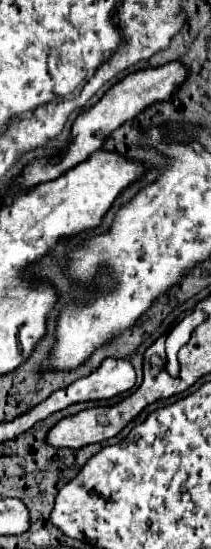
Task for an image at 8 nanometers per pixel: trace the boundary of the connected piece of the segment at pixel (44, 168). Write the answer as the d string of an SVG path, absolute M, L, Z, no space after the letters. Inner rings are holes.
M170 62L170 64L164 64L160 68L150 68L150 70L138 70L138 72L132 72L128 74L124 80L120 80L118 84L114 84L98 104L94 104L94 108L82 112L76 122L72 124L72 142L66 150L66 154L60 158L50 158L50 160L36 160L32 162L30 166L26 166L24 170L24 176L18 180L18 186L16 190L20 188L26 188L26 186L34 186L34 184L40 184L44 180L52 180L52 178L58 178L60 174L68 172L70 168L74 168L76 164L88 160L88 156L100 148L104 148L104 138L102 136L108 136L112 130L120 128L124 122L128 120L134 120L138 114L142 114L148 106L156 104L156 102L166 102L168 98L172 98L172 94L176 94L176 90L184 84L184 78L190 76L190 70L186 70L188 66L184 66L182 62Z

